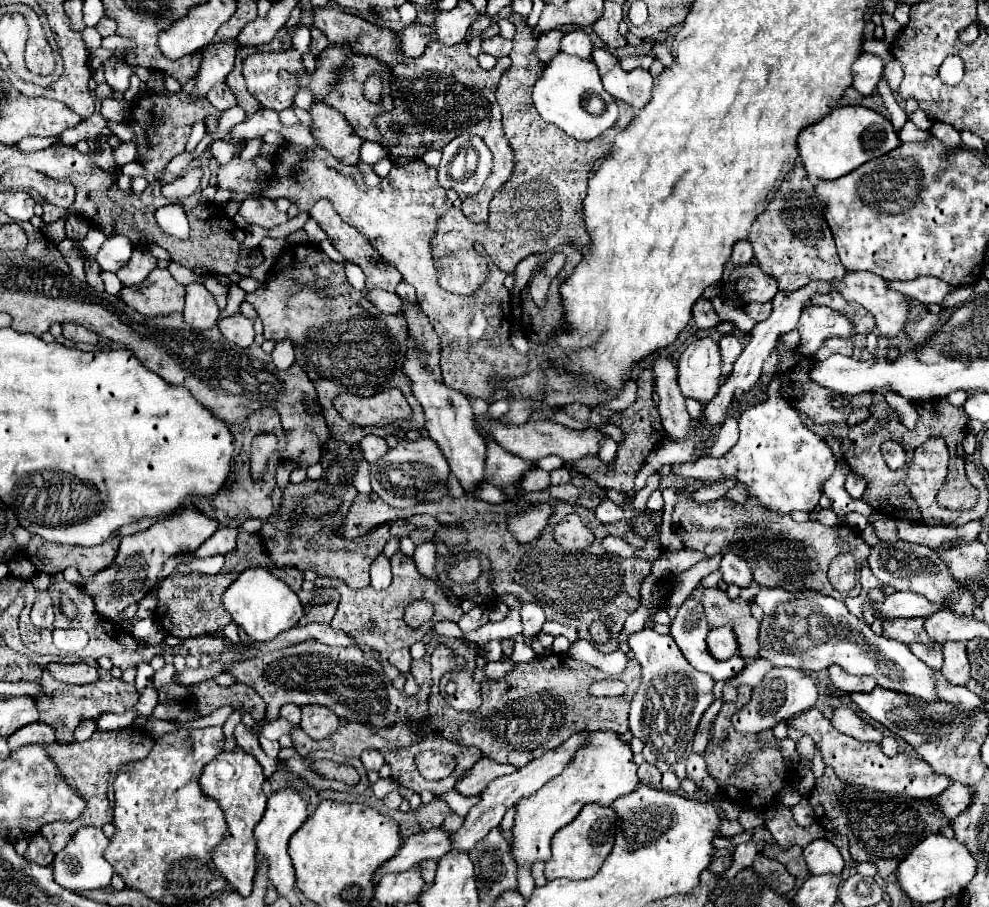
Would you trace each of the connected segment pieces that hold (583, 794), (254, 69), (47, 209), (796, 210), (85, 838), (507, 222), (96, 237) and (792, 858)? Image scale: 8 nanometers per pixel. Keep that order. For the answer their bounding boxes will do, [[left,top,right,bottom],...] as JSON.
[[513,730,639,868],[243,48,305,112],[43,202,65,224],[749,164,847,292],[51,826,113,890],[431,12,621,296],[79,226,107,258],[765,846,807,880]]

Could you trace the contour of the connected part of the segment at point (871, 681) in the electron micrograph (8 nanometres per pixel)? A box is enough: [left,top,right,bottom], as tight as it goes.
[829,666,877,692]

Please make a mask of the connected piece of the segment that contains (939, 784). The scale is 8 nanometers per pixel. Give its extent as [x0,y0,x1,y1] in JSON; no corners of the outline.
[787,708,951,798]

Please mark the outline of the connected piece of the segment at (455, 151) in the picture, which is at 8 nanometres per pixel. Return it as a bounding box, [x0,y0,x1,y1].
[439,136,491,196]

